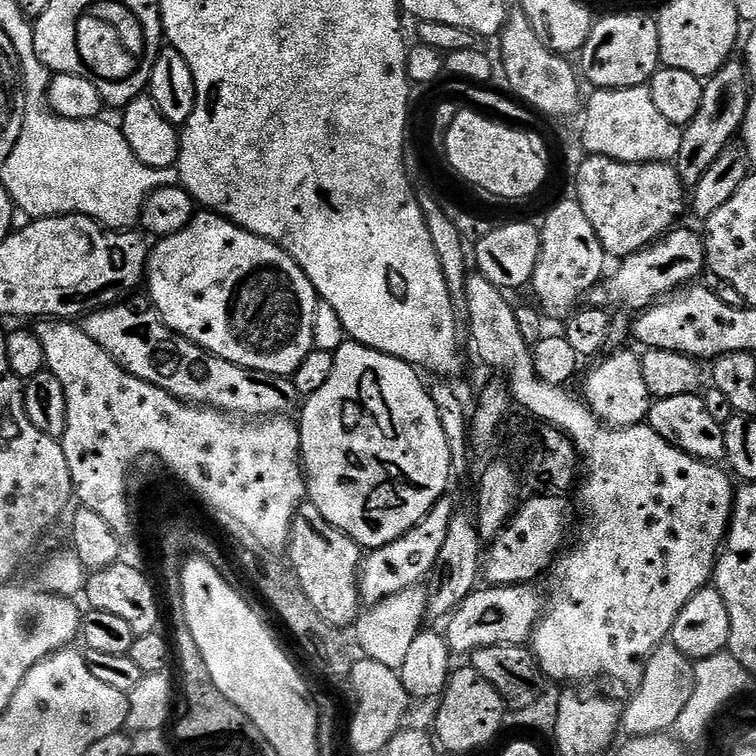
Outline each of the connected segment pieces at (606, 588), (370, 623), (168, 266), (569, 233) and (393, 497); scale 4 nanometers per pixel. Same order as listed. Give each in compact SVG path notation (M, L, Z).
M472 274L465 282L464 308L468 312L468 332L472 335L476 356L486 367L496 368L492 370L503 375L508 382L508 391L519 407L521 404L526 411L544 420L540 422L560 429L571 438L583 471L584 468L588 471L585 476L583 473L579 485L584 525L580 528L576 545L572 549L569 547L550 569L547 579L552 601L547 601L536 629L532 631L530 649L536 655L534 660L539 671L557 685L604 679L635 690L644 677L645 661L669 639L669 632L686 602L709 587L713 579L716 557L724 547L728 522L732 518L734 480L723 467L720 469L707 460L696 460L668 444L666 438L649 428L647 423L612 428L601 422L577 393L575 396L567 392L567 387L539 379L533 349L524 341L520 320L504 296L507 295L485 276Z
M423 587L407 588L382 602L371 605L361 611L359 620L354 625L356 640L365 657L374 662L382 662L382 666L390 666L399 670L402 662L406 662L406 653L414 638L425 627L424 618L429 615L427 606L428 593Z
M197 211L184 229L155 241L148 257L147 288L151 307L160 313L170 331L226 362L234 362L234 366L267 376L291 378L298 366L302 366L302 358L314 347L314 310L318 297L310 278L306 278L289 252L216 212Z
M575 198L554 205L539 229L540 253L534 266L530 291L540 299L540 304L550 319L564 322L577 311L588 291L605 275L606 253L598 234Z
M349 338L344 344L332 353L334 358L334 370L330 370L330 379L319 390L314 390L303 401L298 412L298 427L300 429L300 459L304 469L306 481L306 496L314 506L318 506L318 514L330 522L330 526L338 526L342 534L354 538L361 549L371 550L381 548L398 538L402 538L411 528L418 526L422 518L435 506L449 491L448 484L452 480L450 474L450 446L446 446L446 433L442 431L442 421L438 418L438 410L434 410L432 393L420 381L421 373L405 360L394 358L385 352L379 352L373 348L367 348L364 344L357 344Z

